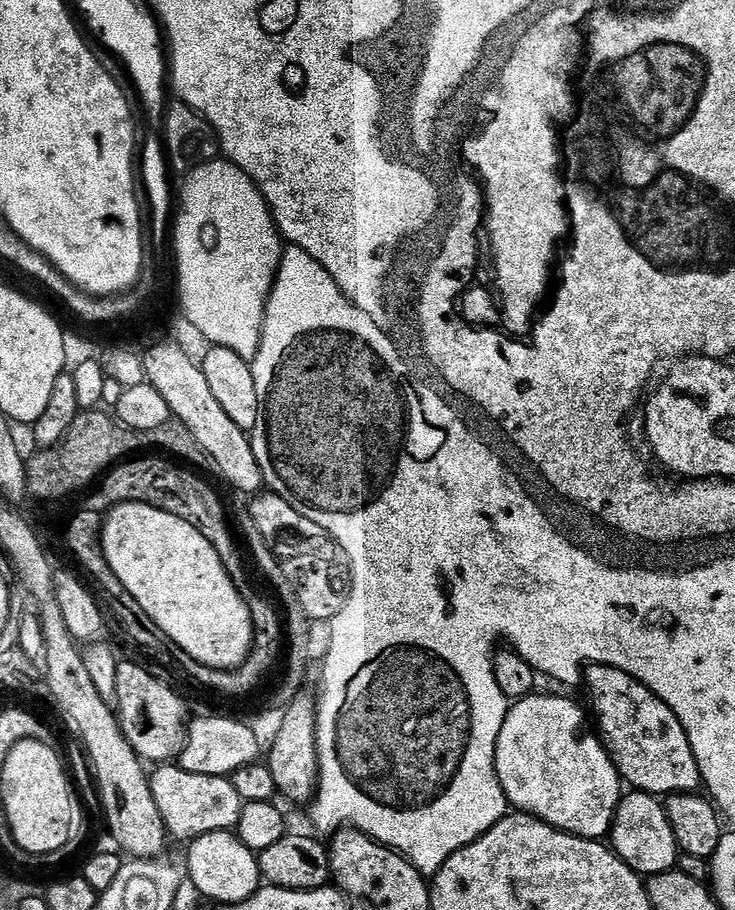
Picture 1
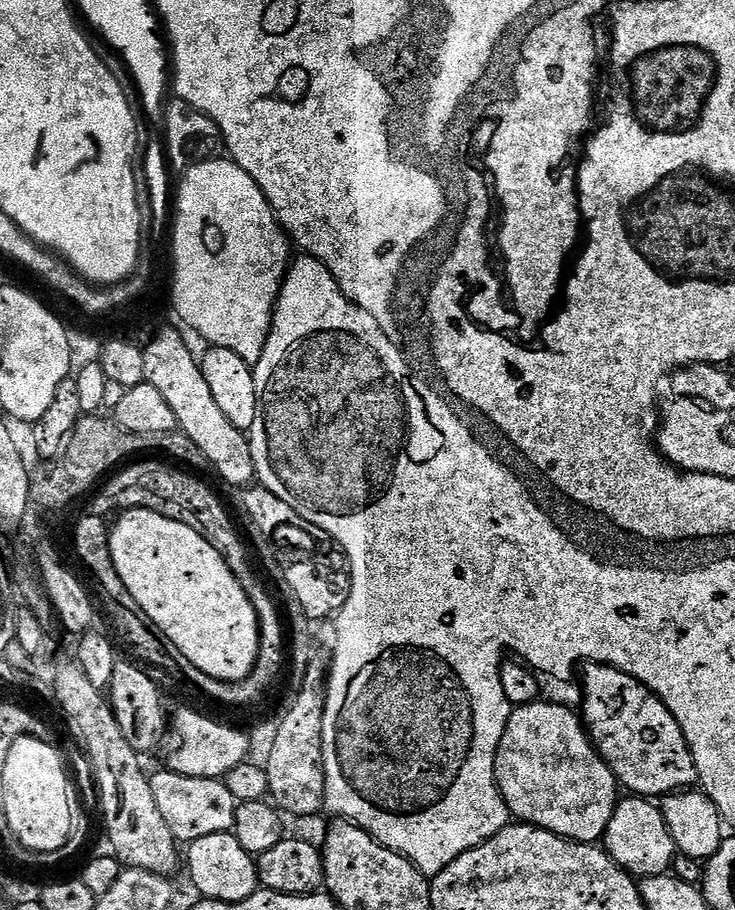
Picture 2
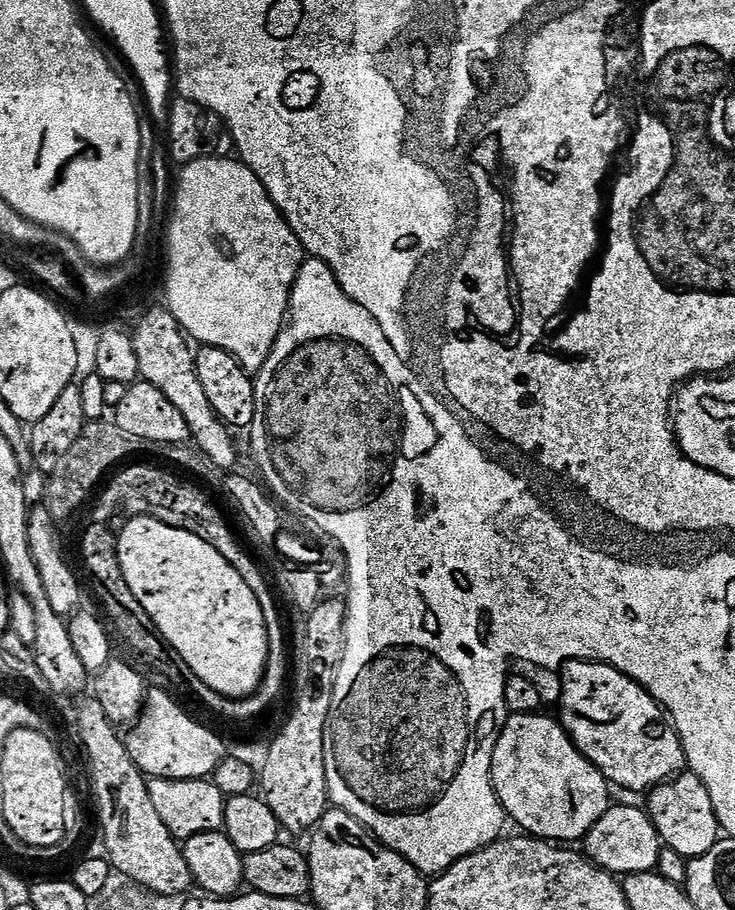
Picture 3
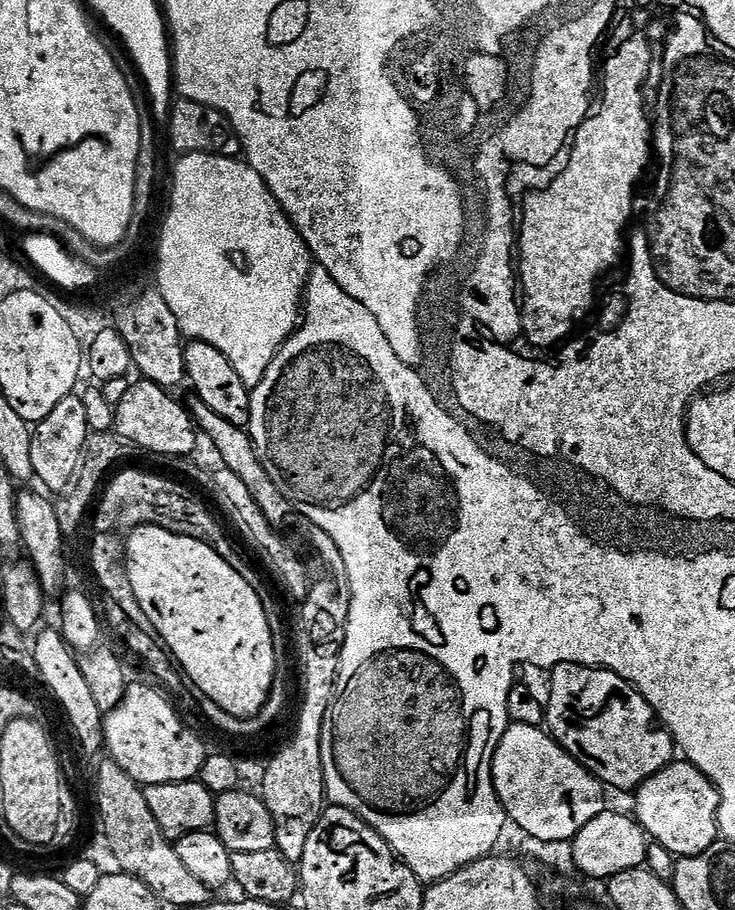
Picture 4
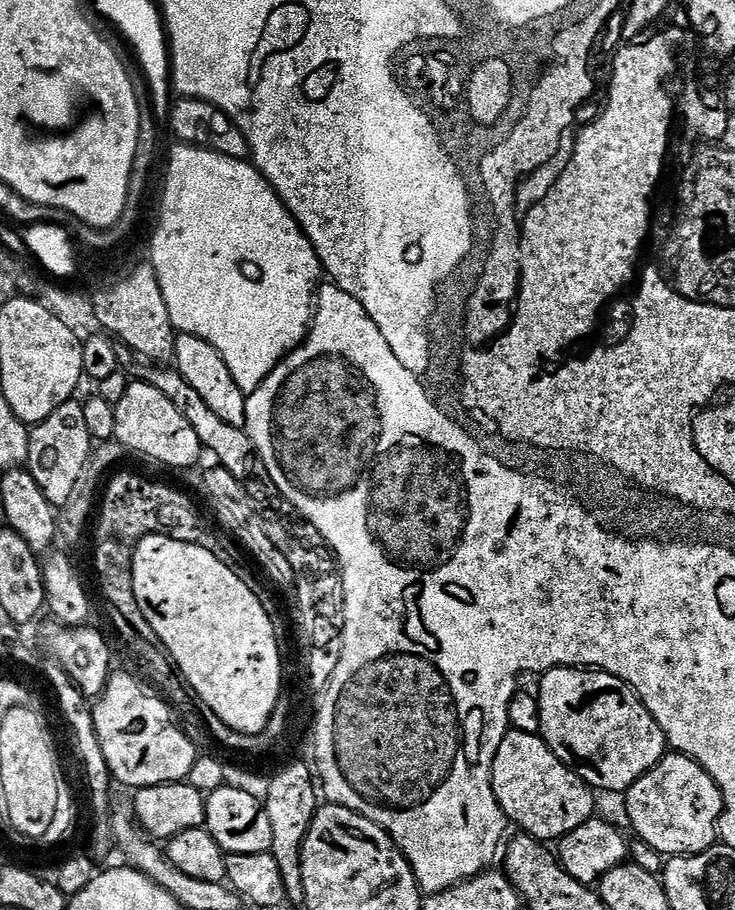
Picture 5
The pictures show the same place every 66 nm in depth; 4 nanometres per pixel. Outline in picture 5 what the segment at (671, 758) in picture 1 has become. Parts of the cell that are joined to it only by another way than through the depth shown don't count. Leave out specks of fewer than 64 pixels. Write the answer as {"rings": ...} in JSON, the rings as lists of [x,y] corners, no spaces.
{"rings":[[[551,668],[539,677],[540,692],[538,691],[538,699],[540,701],[540,731],[539,735],[543,736],[546,746],[550,746],[550,750],[554,750],[554,754],[563,764],[572,767],[574,774],[578,774],[578,778],[582,778],[593,790],[604,792],[620,792],[627,793],[630,786],[634,786],[634,782],[638,782],[638,778],[642,778],[642,774],[649,772],[653,766],[664,757],[669,751],[668,740],[662,734],[662,726],[658,726],[658,722],[654,722],[654,714],[650,714],[650,710],[646,710],[646,706],[638,698],[638,694],[626,682],[622,682],[622,678],[614,678],[614,674],[603,670],[589,670],[587,668]]]}

